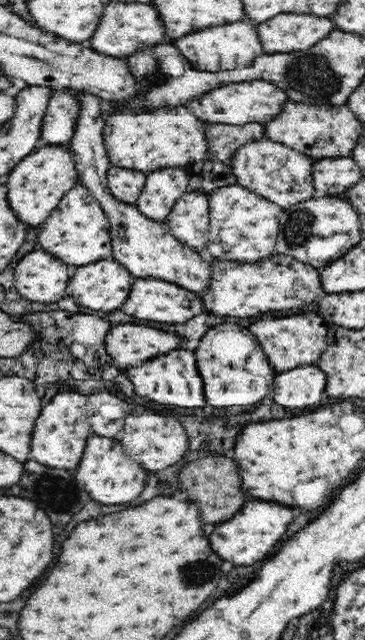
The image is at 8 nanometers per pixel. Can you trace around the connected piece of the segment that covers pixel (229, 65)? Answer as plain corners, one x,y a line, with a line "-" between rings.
243,20
231,22
231,24
223,24
223,26
211,26
211,28
193,32
189,36
179,38
177,46
189,58
187,60
188,64
195,64
197,66
195,69
203,72
220,72
235,70
235,68
245,68
245,66
249,66
249,62
253,62
253,58
263,54
257,28
247,24
247,22
243,22

